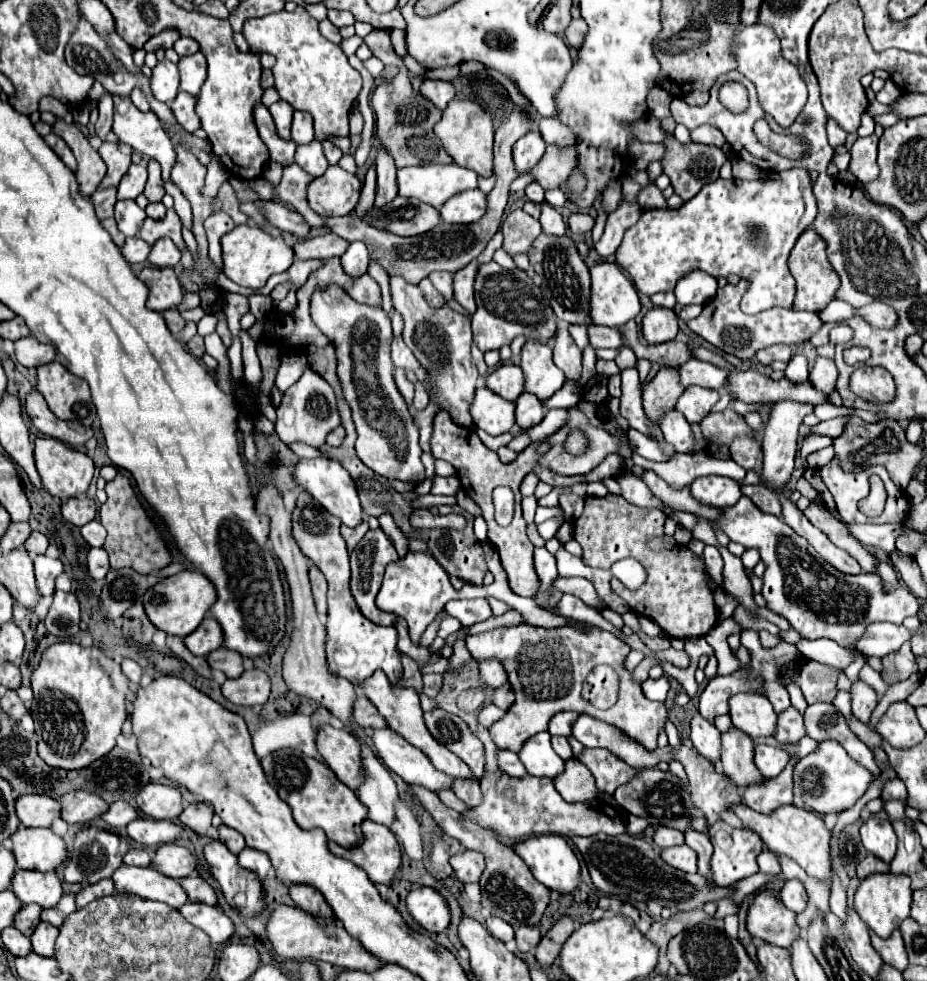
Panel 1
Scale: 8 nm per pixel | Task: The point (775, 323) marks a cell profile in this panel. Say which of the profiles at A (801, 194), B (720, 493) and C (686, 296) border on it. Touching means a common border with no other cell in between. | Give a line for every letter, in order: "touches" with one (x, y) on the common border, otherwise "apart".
A: touches (761, 310)
B: apart
C: touches (711, 298)

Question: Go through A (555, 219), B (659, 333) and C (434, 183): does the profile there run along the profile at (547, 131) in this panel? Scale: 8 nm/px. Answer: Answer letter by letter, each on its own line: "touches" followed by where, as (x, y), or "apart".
A: apart
B: apart
C: apart

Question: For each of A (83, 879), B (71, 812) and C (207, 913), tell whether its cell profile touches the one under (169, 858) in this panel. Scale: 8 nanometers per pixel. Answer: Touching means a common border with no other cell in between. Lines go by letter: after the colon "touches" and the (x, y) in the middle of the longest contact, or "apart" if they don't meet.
A: apart
B: apart
C: apart

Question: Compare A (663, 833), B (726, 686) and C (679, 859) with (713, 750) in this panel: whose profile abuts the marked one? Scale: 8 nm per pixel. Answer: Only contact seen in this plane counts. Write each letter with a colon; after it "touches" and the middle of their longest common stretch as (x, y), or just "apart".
A: apart
B: touches (704, 718)
C: apart

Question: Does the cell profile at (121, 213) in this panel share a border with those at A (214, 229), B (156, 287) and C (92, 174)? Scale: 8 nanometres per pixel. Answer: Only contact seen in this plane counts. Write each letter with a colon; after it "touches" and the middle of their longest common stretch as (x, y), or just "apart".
A: apart
B: apart
C: apart

